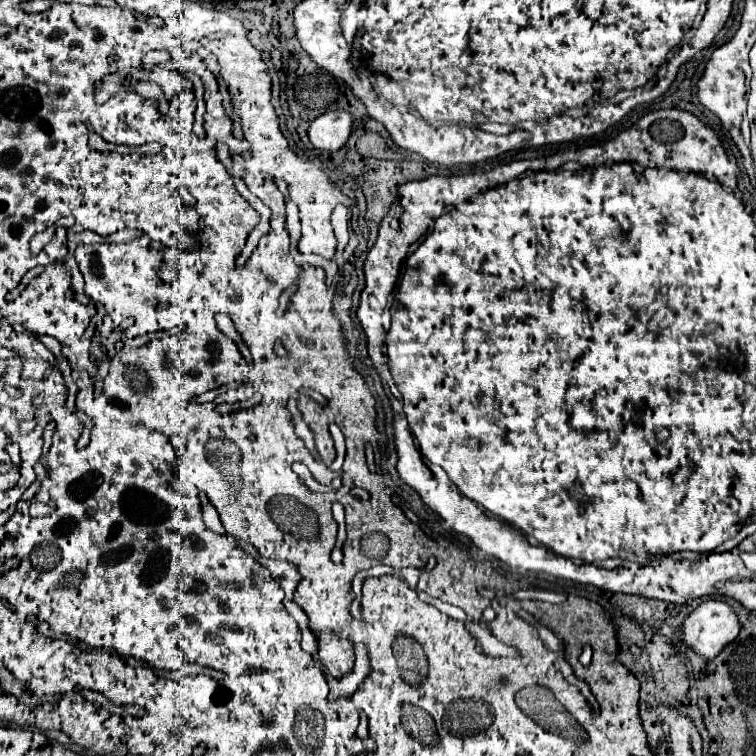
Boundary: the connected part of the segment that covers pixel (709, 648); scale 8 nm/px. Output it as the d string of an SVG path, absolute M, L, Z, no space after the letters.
M719 600L701 602L681 624L679 640L695 654L713 660L739 634L733 608Z

